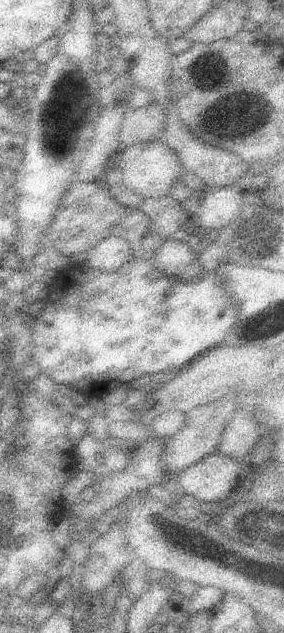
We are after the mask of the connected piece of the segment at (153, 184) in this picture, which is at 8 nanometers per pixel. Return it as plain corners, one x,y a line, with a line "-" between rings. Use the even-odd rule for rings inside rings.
154,141
141,146
129,146
123,156
121,156
121,172
125,176
125,184
131,188
133,192
139,192
145,198
145,194
149,194
152,198
163,198
173,191
173,172
179,170
179,156
175,150
171,150
165,142

